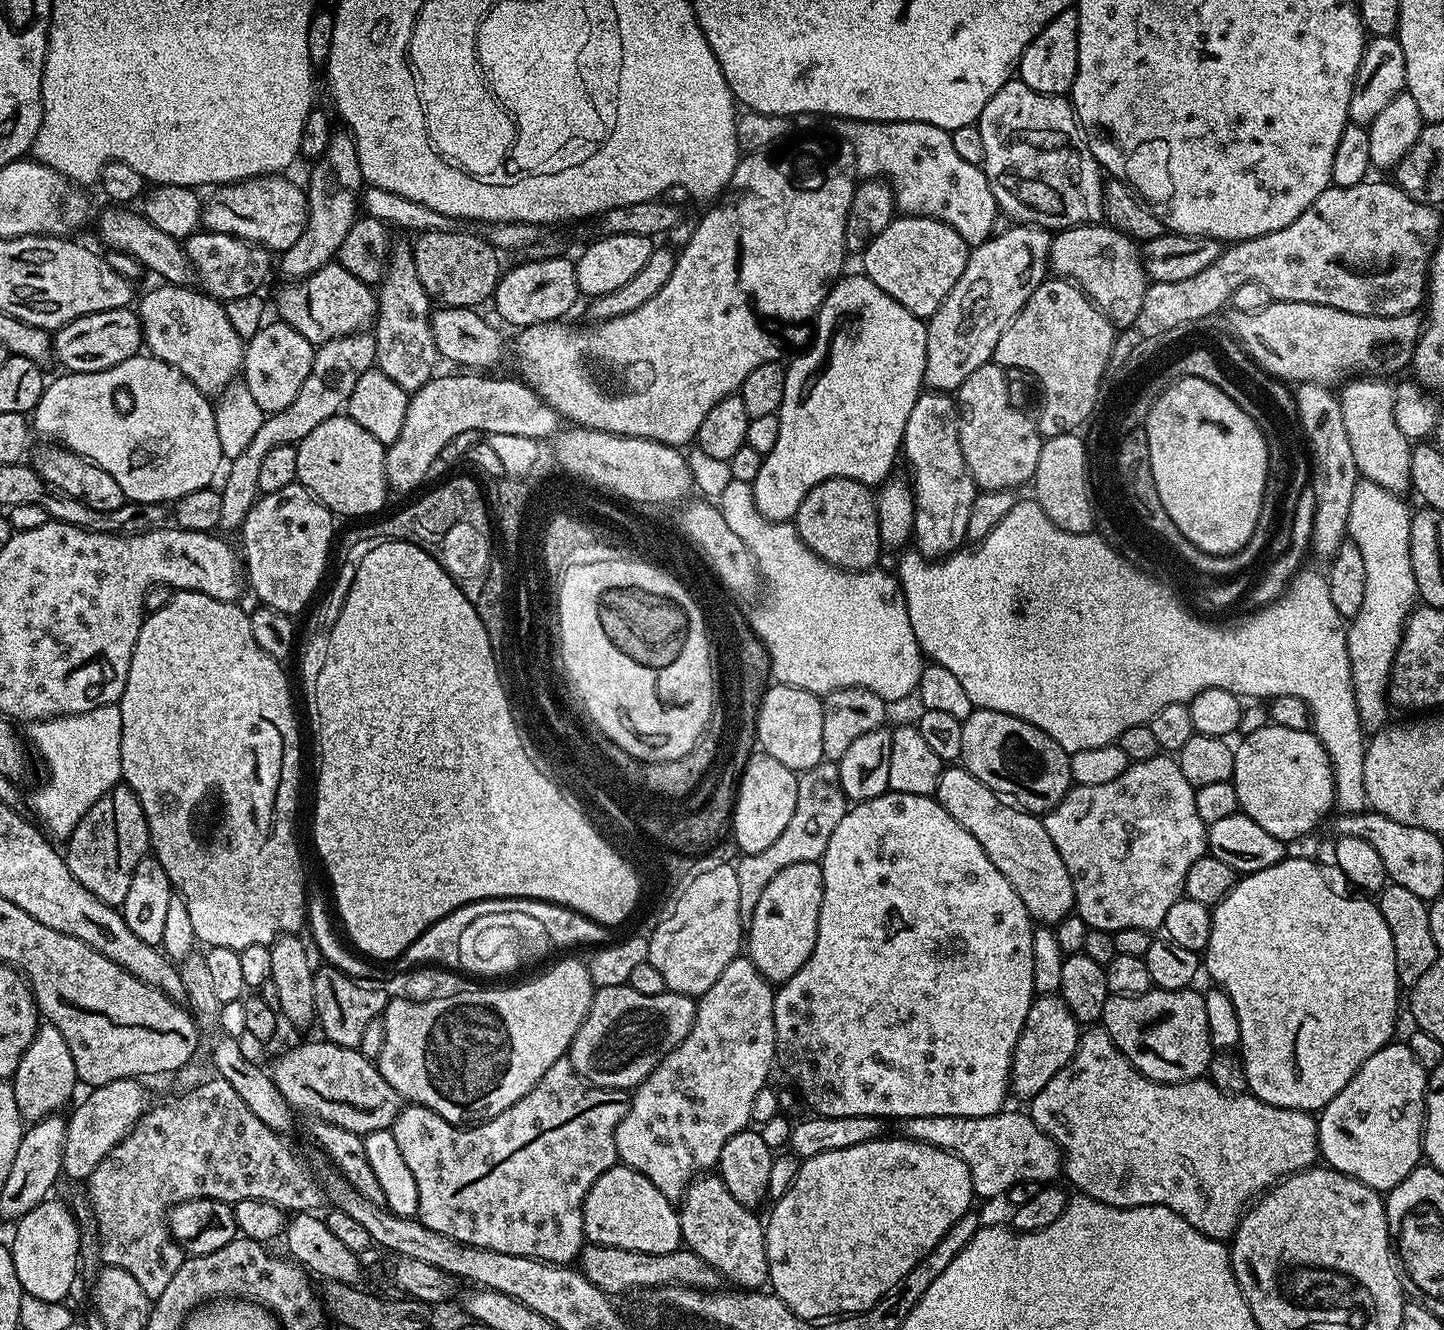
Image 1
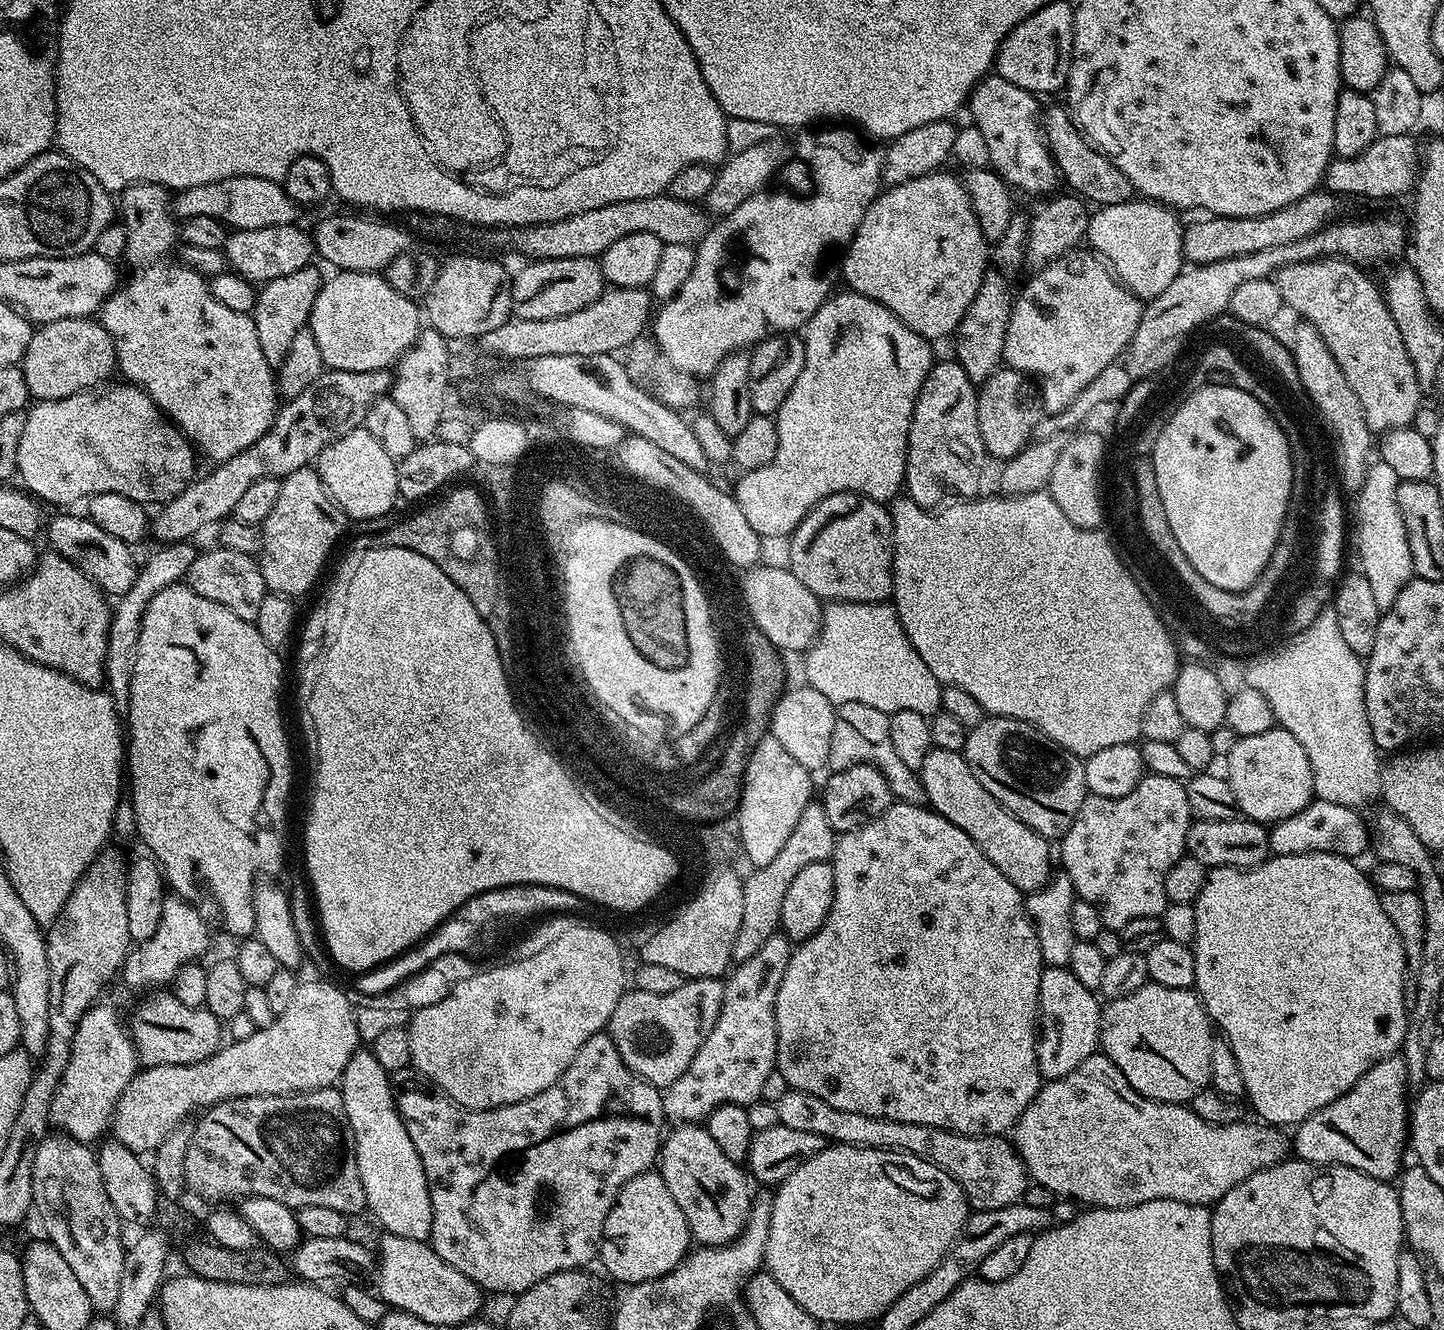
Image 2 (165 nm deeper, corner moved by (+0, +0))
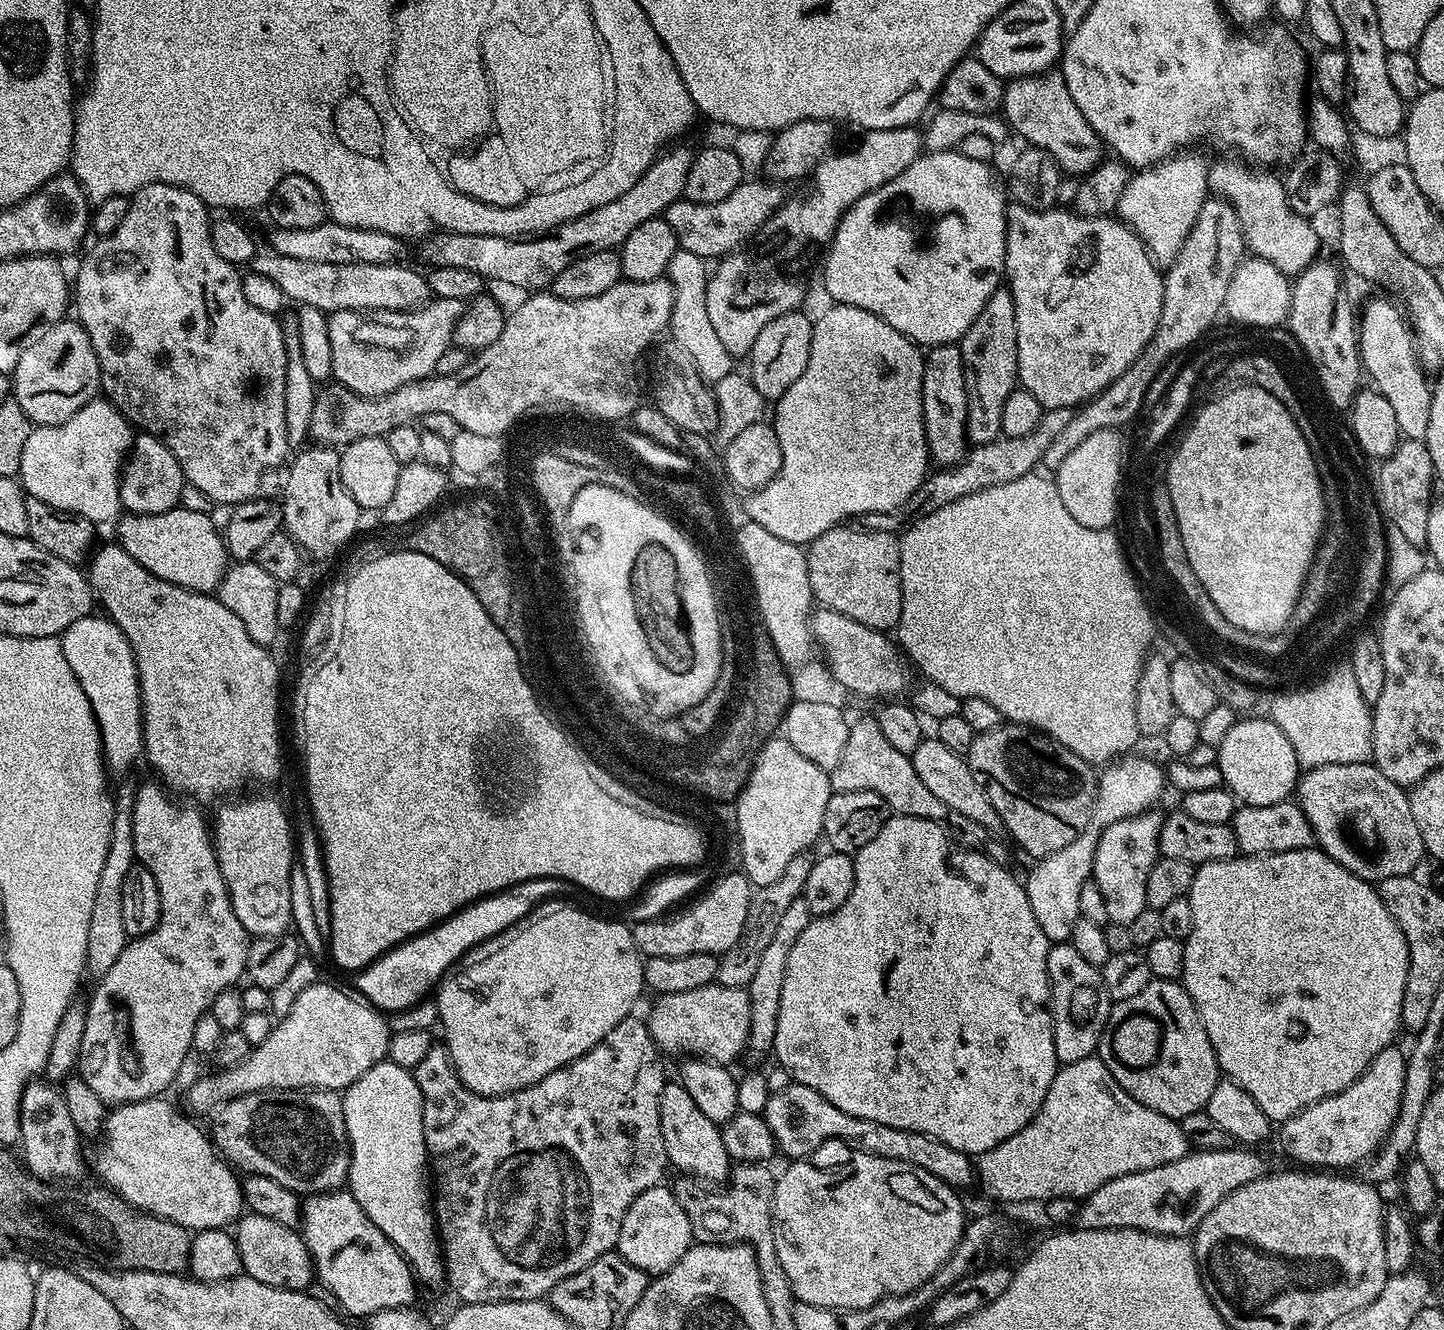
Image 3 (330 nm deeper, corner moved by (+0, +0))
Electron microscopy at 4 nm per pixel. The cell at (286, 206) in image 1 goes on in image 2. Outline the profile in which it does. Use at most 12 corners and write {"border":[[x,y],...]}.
{"border":[[367,215],[314,227],[319,259],[378,272],[412,247],[407,227]]}

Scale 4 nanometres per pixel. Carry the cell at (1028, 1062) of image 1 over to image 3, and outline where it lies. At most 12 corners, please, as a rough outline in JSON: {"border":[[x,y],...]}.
{"border":[[1071,942],[1048,949],[1057,1061],[1093,1055],[1114,1003]]}

